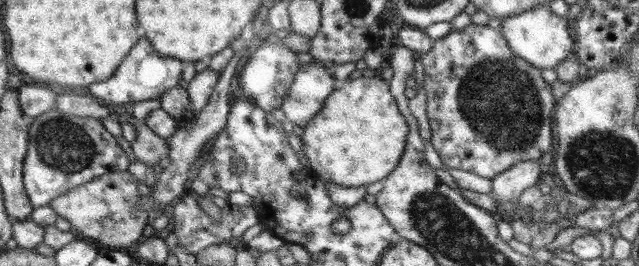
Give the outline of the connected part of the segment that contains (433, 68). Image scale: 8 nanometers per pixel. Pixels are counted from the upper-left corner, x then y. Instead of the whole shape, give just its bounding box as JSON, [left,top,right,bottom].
[418,24,556,179]

